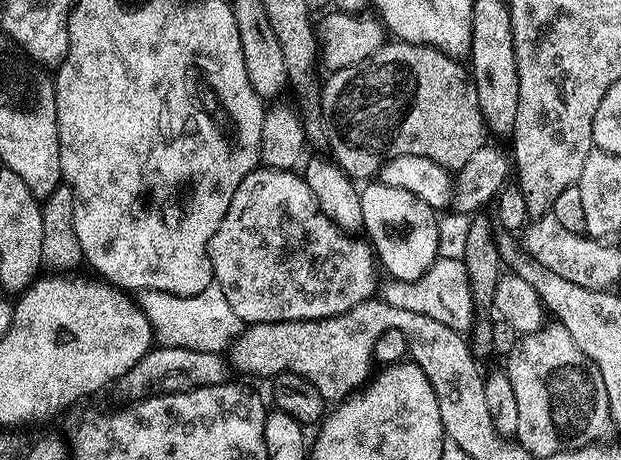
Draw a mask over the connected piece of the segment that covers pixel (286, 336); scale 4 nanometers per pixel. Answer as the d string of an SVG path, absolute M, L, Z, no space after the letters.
M372 298L328 320L253 324L244 327L235 340L233 368L247 376L268 378L280 376L282 372L292 372L304 376L319 391L324 402L342 402L370 379L376 342L391 328L392 321L391 305L382 298Z

